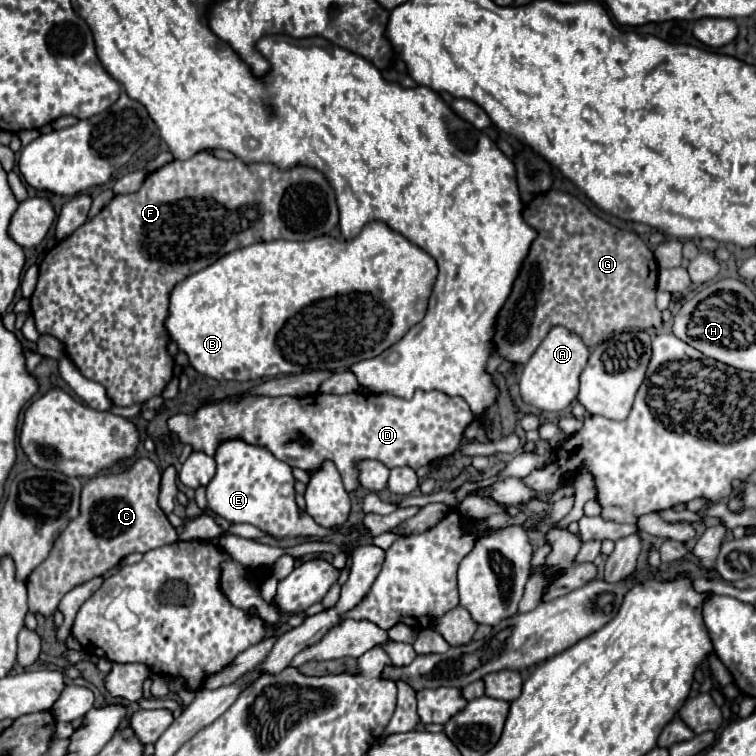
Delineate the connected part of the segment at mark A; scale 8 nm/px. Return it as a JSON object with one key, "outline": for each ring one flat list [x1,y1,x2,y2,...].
{"outline":[[554,326,548,332,548,336,540,342,532,358,526,362,526,366,522,368,522,376,518,382,522,400,530,406,536,406,538,410,548,410,548,412,564,410,578,396,578,376,584,370,588,356,590,350,586,348,580,336,576,336,564,326]]}

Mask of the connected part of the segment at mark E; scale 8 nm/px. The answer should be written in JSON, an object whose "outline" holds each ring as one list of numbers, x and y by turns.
{"outline":[[240,438,222,440,214,454,216,474,206,486,208,508,226,518,232,524,248,522,268,536,282,540,292,536,326,536,330,534,326,528,316,524,312,516,302,512,296,504,294,494,294,476,292,468,278,460,268,448,248,444]]}

